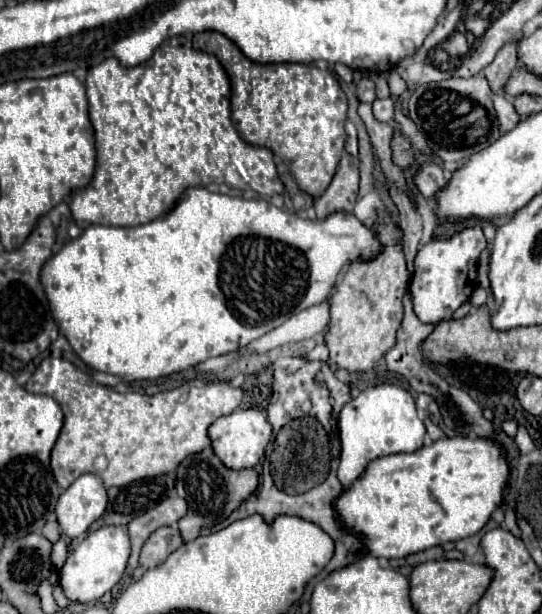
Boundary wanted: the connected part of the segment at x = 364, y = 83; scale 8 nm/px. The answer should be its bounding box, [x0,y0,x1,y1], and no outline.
[357,76,375,102]

